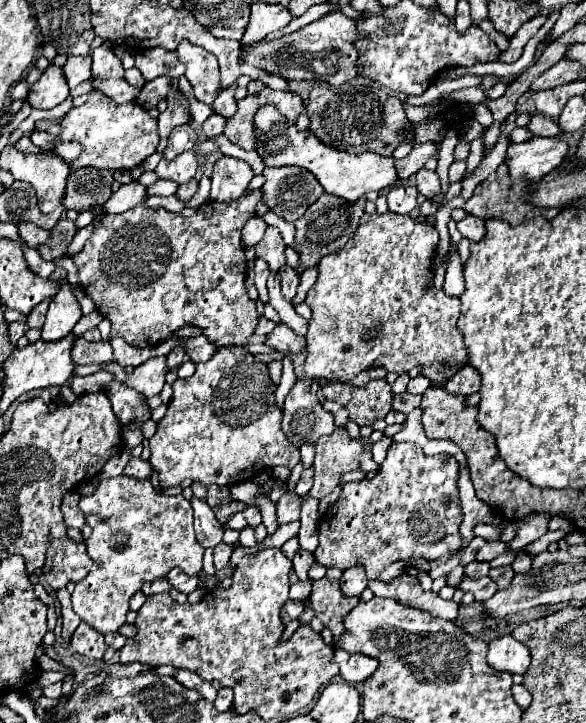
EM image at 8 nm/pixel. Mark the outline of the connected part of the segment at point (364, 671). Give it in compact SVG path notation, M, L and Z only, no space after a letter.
M334 648L332 662L340 666L340 676L348 684L364 682L378 668L378 660L364 654L348 654L346 650L340 650L340 648Z

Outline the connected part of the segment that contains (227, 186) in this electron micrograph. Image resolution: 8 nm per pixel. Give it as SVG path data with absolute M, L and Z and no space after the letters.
M222 156L212 170L210 198L218 202L232 202L246 192L252 178L254 172L248 162L232 156Z

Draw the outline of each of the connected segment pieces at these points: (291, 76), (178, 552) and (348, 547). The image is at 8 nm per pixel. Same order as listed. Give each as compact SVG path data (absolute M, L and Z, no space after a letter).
M328 12L322 18L298 28L292 34L280 36L276 40L262 38L260 42L244 48L242 62L252 64L284 80L316 80L316 82L326 82L330 86L340 86L360 76L360 68L358 68L360 50L356 50L354 44L356 38L358 38L358 30L352 18L348 18L342 12Z
M116 476L100 480L92 496L80 498L80 510L84 512L86 522L92 526L92 536L86 538L86 548L94 566L90 574L80 582L72 592L74 612L98 632L114 632L126 622L128 600L134 592L140 590L144 582L166 576L172 568L182 568L188 576L196 576L202 570L204 548L198 544L192 528L192 506L190 502L178 496L166 496L152 488L150 480L136 480L130 476Z
M392 442L380 472L370 480L348 482L342 488L332 510L328 510L320 518L318 524L320 536L314 558L318 564L326 568L340 568L340 570L346 570L354 564L362 564L368 580L376 580L384 572L384 568L396 560L408 560L408 558L434 560L434 558L452 556L462 544L458 534L460 522L462 522L462 506L458 498L456 458L448 454L426 456L424 450L412 442Z

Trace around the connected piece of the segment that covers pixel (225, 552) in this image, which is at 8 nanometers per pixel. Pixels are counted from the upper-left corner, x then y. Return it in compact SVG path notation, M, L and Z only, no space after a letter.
M218 544L218 546L214 548L214 568L216 568L216 570L220 570L220 568L224 568L224 566L228 564L232 550L234 550L234 548L228 546L228 544Z

